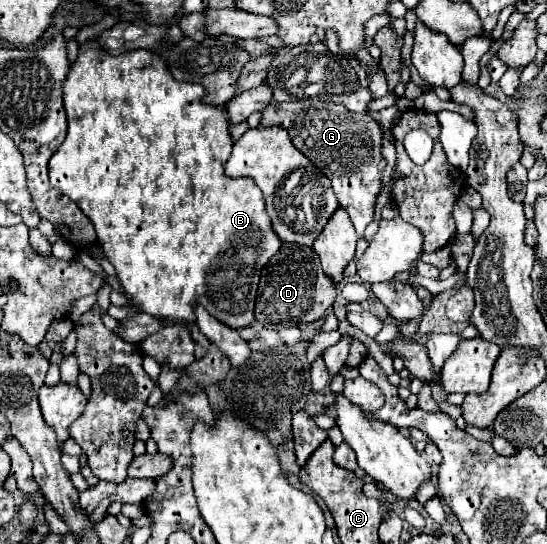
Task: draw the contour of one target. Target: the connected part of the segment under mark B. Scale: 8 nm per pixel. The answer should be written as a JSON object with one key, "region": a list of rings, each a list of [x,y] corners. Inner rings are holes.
{"region":[[[87,42],[79,48],[79,56],[75,64],[71,66],[67,80],[63,84],[63,102],[67,110],[67,122],[69,122],[69,132],[65,142],[57,148],[57,152],[49,160],[49,178],[55,188],[59,188],[63,194],[67,194],[87,218],[93,220],[95,232],[97,232],[97,242],[103,248],[105,258],[113,264],[119,284],[125,290],[125,296],[129,298],[129,306],[137,308],[139,312],[151,314],[159,320],[165,322],[183,322],[191,324],[195,322],[195,306],[203,306],[215,320],[221,324],[227,324],[233,330],[247,328],[253,322],[253,306],[255,306],[255,294],[257,294],[257,284],[259,284],[259,272],[267,264],[267,260],[279,250],[281,240],[275,236],[271,228],[271,220],[267,218],[265,212],[265,202],[263,196],[257,188],[257,184],[251,178],[227,178],[223,164],[231,156],[233,140],[229,136],[229,124],[227,124],[227,114],[221,106],[211,106],[201,102],[203,88],[199,84],[185,84],[177,82],[171,72],[167,70],[167,64],[163,64],[163,58],[159,54],[147,52],[147,50],[133,50],[121,56],[109,56],[99,48],[97,42]],[[237,242],[241,244],[253,244],[253,252],[227,252],[235,250]]]}

